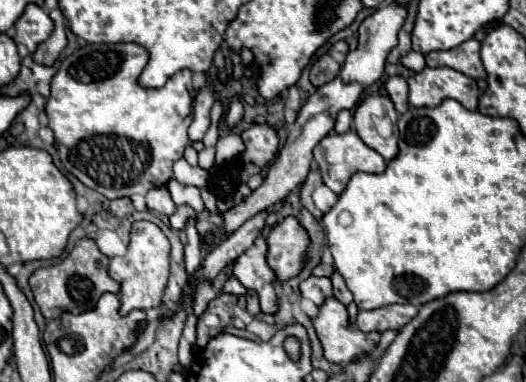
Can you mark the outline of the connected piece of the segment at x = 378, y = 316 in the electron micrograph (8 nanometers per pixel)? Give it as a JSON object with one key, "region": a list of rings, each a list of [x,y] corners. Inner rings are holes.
{"region":[[[392,304],[392,306],[368,310],[368,312],[358,312],[356,326],[362,332],[400,330],[402,326],[406,326],[416,316],[416,312],[418,310],[412,304]]]}

